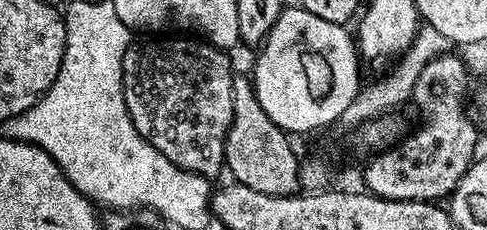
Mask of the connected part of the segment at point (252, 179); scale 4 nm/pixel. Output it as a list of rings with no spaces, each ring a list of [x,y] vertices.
[[[241,71],[233,74],[233,122],[227,131],[225,140],[225,169],[230,173],[232,180],[239,185],[255,187],[255,191],[263,191],[263,195],[283,195],[291,197],[302,192],[300,171],[302,162],[297,159],[297,153],[293,150],[290,134],[280,129],[273,122],[271,115],[263,111],[263,103],[259,103],[257,93],[253,90],[253,82]]]

